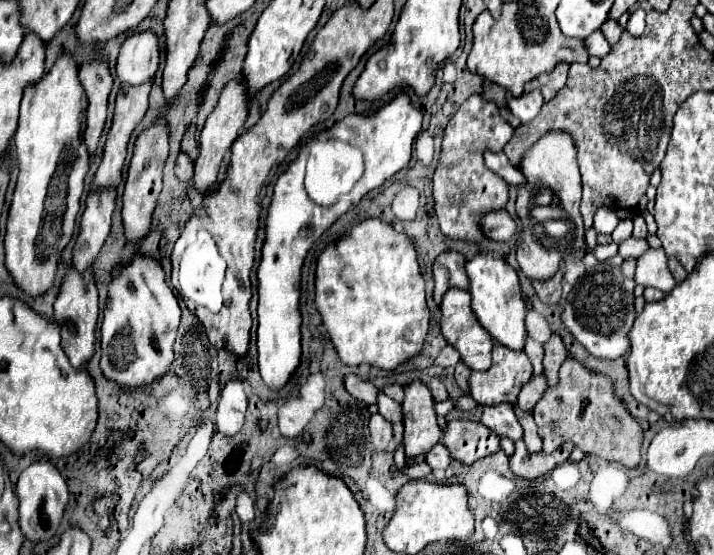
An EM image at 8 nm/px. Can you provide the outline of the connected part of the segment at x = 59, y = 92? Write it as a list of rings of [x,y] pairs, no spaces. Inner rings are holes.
[[[61,55],[33,87],[25,87],[25,99],[21,99],[19,127],[13,137],[19,179],[7,219],[5,265],[17,287],[31,297],[53,285],[61,251],[73,235],[83,179],[89,169],[89,151],[81,139],[85,107],[79,63],[71,55]]]

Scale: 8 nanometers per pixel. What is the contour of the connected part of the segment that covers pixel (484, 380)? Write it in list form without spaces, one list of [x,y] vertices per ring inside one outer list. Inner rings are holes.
[[[495,343],[493,365],[487,371],[471,371],[469,395],[479,405],[515,403],[531,375],[533,371],[525,351],[509,351],[501,343]]]

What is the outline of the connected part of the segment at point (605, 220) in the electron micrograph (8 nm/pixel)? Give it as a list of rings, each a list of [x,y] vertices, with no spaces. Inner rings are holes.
[[[601,207],[597,213],[595,213],[595,231],[597,233],[607,233],[607,235],[611,235],[613,233],[613,229],[617,227],[617,223],[619,223],[619,217],[617,217],[617,213],[615,213],[615,209],[611,209],[611,207]]]

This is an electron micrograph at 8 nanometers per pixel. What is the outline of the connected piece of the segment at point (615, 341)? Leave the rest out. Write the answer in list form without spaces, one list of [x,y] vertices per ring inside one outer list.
[[[605,261],[597,263],[591,271],[587,271],[561,305],[561,319],[565,327],[593,357],[617,359],[627,355],[629,351],[627,333],[635,321],[633,289],[635,279],[625,277],[619,267],[613,267],[609,261]]]

